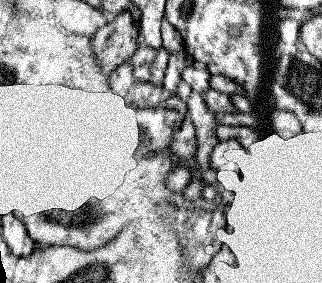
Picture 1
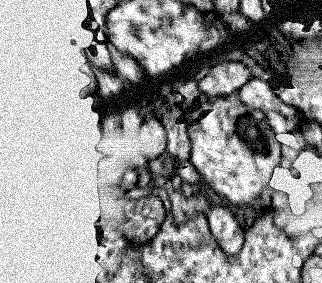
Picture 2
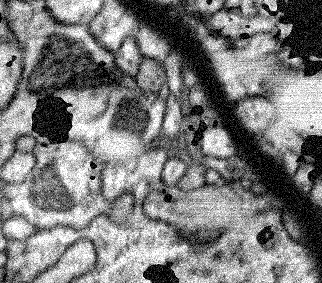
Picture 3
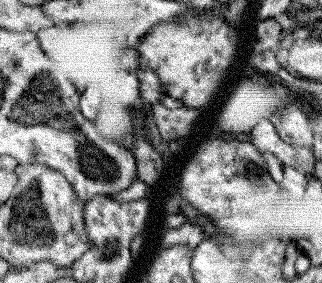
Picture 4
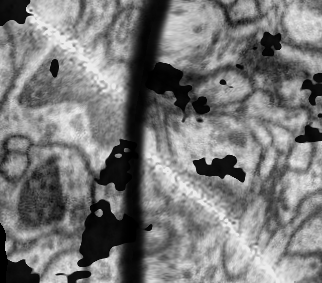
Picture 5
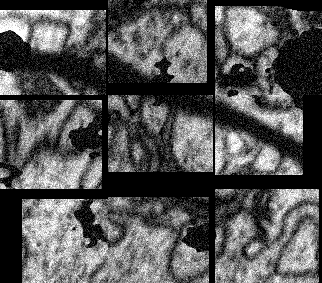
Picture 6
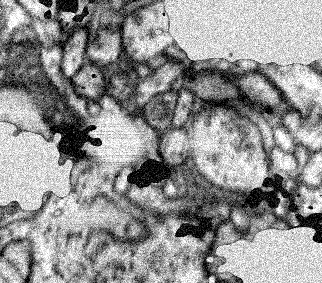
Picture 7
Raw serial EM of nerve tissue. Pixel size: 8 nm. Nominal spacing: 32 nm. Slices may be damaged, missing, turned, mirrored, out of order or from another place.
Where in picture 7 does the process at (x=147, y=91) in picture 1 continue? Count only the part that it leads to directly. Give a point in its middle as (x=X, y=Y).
(x=90, y=84)

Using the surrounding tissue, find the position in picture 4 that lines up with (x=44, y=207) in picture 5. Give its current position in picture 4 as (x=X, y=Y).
(x=33, y=232)

